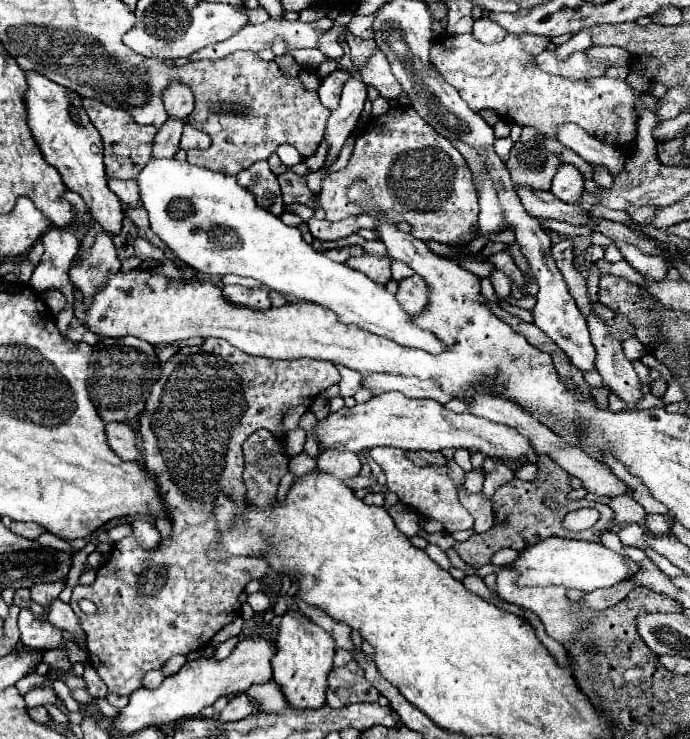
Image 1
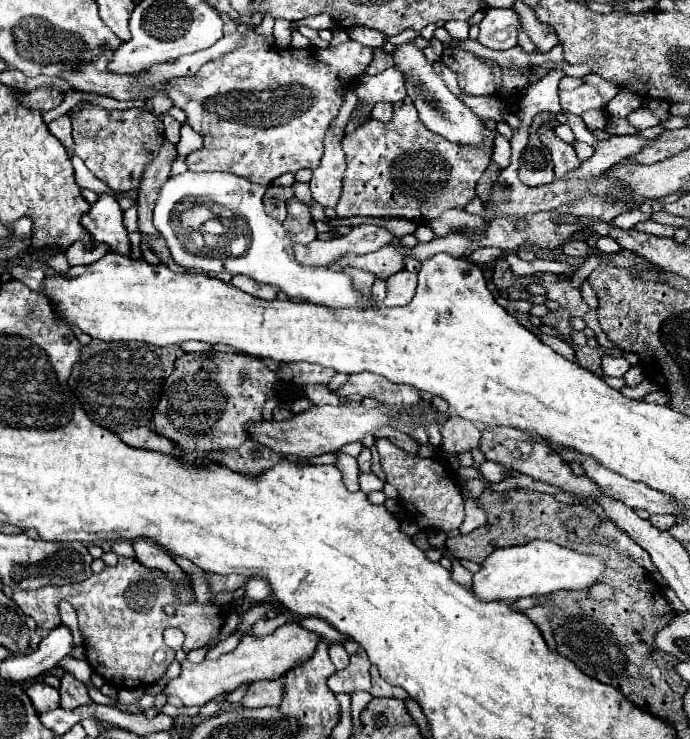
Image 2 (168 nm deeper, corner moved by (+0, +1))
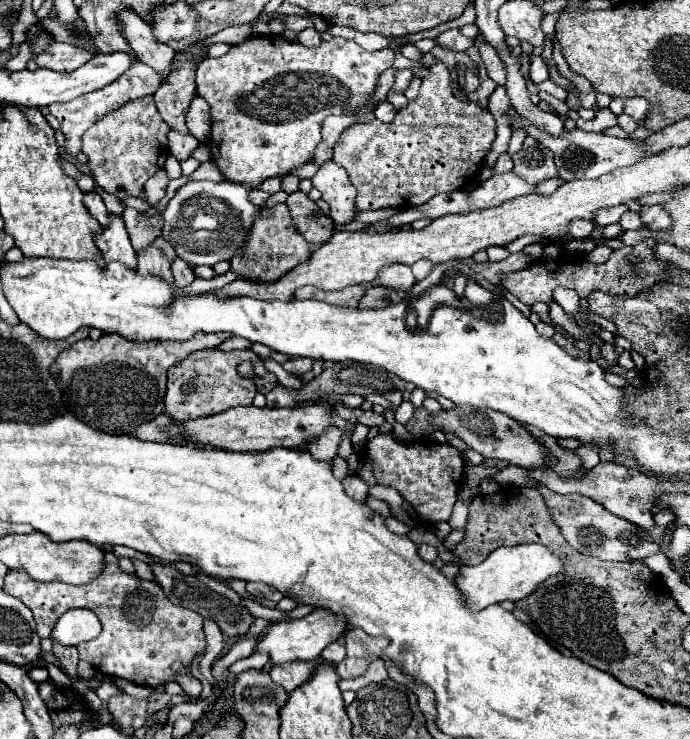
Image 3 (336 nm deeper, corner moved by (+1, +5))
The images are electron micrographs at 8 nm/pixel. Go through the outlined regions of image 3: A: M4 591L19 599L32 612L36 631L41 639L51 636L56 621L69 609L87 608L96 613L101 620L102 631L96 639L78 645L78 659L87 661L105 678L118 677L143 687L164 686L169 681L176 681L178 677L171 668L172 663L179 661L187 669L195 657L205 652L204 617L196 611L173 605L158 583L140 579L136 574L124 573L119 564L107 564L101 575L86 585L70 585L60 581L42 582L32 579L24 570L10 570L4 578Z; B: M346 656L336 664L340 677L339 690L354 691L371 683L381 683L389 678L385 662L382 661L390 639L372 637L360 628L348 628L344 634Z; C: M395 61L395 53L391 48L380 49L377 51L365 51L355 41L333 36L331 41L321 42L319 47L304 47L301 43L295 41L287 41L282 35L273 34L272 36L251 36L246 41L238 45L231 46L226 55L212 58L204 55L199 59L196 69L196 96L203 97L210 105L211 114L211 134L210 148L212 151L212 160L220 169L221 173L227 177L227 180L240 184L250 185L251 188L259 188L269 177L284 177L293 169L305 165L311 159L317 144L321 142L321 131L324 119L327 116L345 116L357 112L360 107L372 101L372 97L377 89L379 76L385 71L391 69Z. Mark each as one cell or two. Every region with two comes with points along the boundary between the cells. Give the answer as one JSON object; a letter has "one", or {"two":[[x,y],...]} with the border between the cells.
{"A":"one","B":{"two":[[381,658],[374,659],[362,674],[352,679],[340,679]]},"C":"one"}

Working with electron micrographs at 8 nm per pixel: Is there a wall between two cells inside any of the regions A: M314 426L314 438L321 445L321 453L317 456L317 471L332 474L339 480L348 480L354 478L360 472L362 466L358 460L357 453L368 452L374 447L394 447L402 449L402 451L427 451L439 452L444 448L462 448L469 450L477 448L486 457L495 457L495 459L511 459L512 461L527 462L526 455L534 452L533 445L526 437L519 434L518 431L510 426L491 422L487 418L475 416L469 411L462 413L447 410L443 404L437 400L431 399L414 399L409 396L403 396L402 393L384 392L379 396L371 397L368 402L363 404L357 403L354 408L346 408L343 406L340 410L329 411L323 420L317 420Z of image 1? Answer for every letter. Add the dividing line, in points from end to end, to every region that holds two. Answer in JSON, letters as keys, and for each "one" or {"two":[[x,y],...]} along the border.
{"A":{"two":[[322,449],[348,450],[356,453]]}}

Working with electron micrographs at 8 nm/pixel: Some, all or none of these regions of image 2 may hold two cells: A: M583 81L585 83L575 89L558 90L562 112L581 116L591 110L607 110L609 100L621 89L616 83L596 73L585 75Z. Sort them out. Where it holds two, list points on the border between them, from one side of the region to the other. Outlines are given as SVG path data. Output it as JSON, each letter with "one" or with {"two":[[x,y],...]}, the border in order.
{"A":{"two":[[585,82],[593,84],[608,100]]}}

